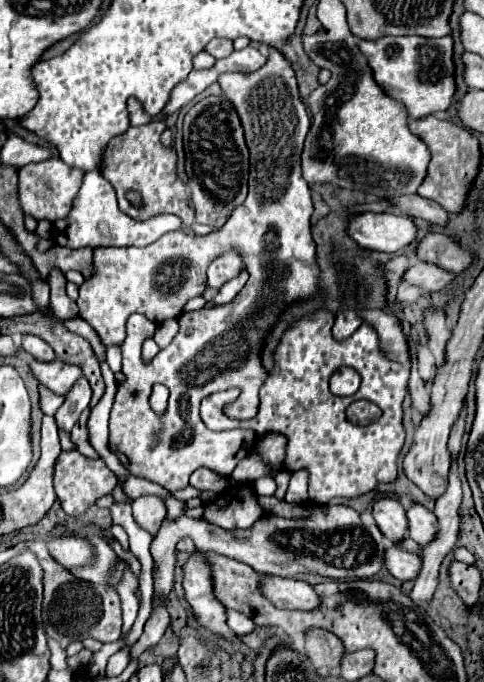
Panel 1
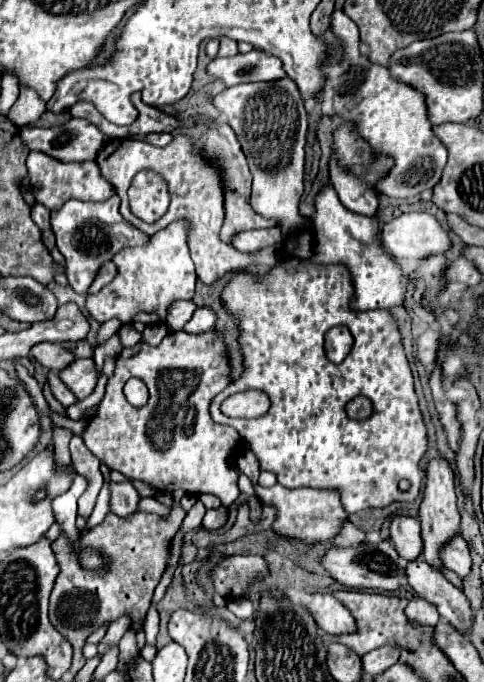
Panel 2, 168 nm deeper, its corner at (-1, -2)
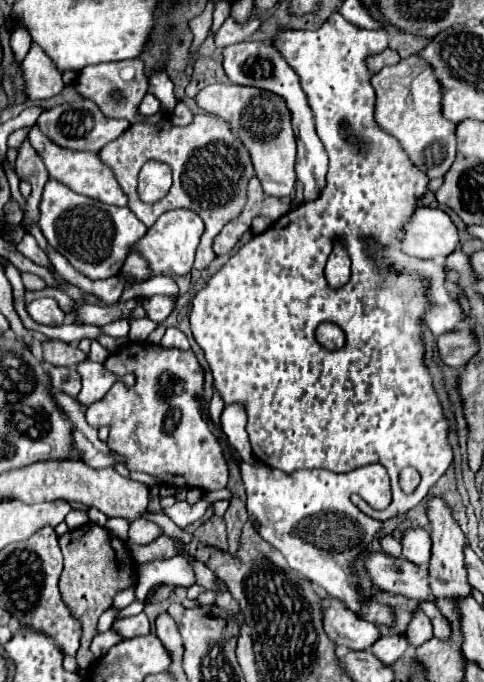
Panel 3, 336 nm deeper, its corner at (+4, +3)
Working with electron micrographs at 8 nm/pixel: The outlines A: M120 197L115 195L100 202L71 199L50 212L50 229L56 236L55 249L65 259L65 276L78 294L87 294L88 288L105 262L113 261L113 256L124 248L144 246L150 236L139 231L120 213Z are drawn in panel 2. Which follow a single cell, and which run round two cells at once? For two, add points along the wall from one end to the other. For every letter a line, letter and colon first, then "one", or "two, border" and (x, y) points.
A: one

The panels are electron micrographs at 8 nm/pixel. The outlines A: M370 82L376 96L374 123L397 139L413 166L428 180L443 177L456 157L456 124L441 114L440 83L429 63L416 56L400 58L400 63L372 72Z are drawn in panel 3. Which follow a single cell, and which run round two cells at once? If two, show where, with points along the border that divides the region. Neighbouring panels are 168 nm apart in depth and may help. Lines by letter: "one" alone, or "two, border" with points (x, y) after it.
A: one

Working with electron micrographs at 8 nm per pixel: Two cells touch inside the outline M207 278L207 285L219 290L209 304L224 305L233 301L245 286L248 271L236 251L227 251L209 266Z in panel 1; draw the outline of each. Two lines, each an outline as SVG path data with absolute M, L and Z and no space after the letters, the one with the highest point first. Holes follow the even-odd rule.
M227 251L213 261L207 270L207 285L219 290L225 283L239 275L245 265L236 251Z
M243 268L240 270L239 275L236 278L230 280L230 282L225 283L219 292L214 296L214 298L209 303L210 305L224 305L228 302L234 300L235 296L242 290L245 283L248 280L248 271Z

